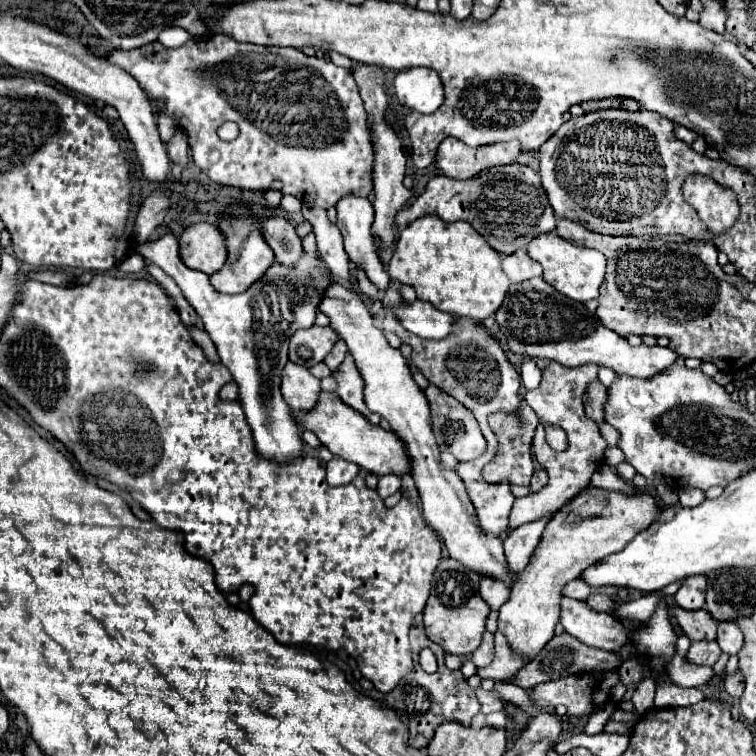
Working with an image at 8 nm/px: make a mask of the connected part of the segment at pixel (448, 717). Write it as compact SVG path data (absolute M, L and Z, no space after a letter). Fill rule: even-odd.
M418 626L410 628L410 646L412 646L414 660L418 660L420 648L428 646L438 660L438 670L434 674L426 674L416 662L414 670L390 694L384 694L384 702L390 708L394 708L396 714L400 716L400 720L408 726L408 730L410 730L408 744L412 748L420 750L432 740L434 730L444 722L460 722L462 726L468 728L472 724L472 718L480 712L480 702L478 702L474 690L466 684L466 678L462 676L462 672L448 670L444 666L444 650L438 644L430 642L430 638L426 638L424 628L418 628Z

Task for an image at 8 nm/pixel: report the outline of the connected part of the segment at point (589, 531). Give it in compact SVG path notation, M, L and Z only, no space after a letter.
M586 488L566 502L566 506L562 506L562 510L558 510L544 528L542 540L534 550L530 564L512 586L508 602L500 608L498 630L506 636L510 650L528 660L536 658L554 636L554 626L560 618L562 586L578 578L582 570L594 562L624 550L636 534L656 522L662 510L664 508L652 494L624 494L602 488Z

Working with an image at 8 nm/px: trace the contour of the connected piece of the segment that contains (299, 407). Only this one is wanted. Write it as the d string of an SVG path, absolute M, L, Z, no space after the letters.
M288 362L282 370L280 390L294 412L310 412L318 404L320 380L314 378L308 368Z

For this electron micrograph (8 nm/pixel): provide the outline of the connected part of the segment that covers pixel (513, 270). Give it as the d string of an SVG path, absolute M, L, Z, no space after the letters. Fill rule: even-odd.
M516 250L514 254L502 260L502 270L510 278L510 282L526 282L542 274L542 266L534 262L524 250Z

